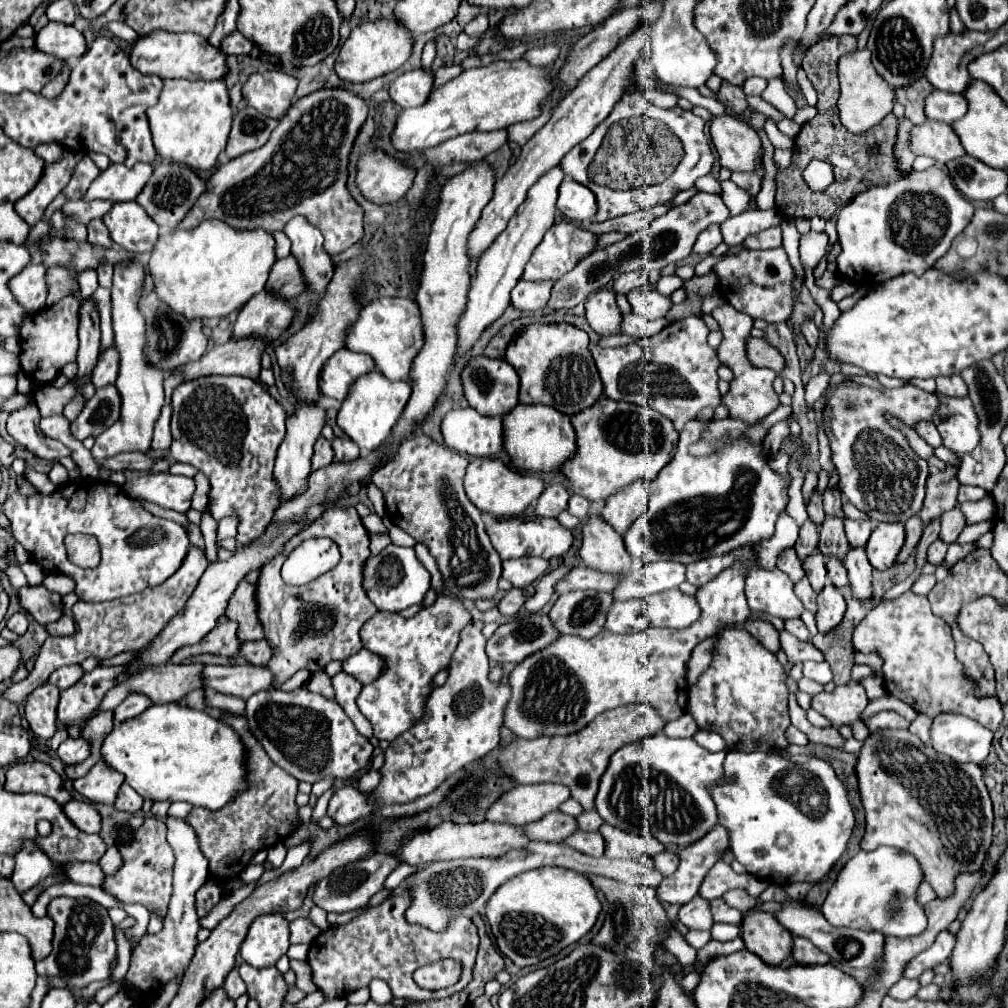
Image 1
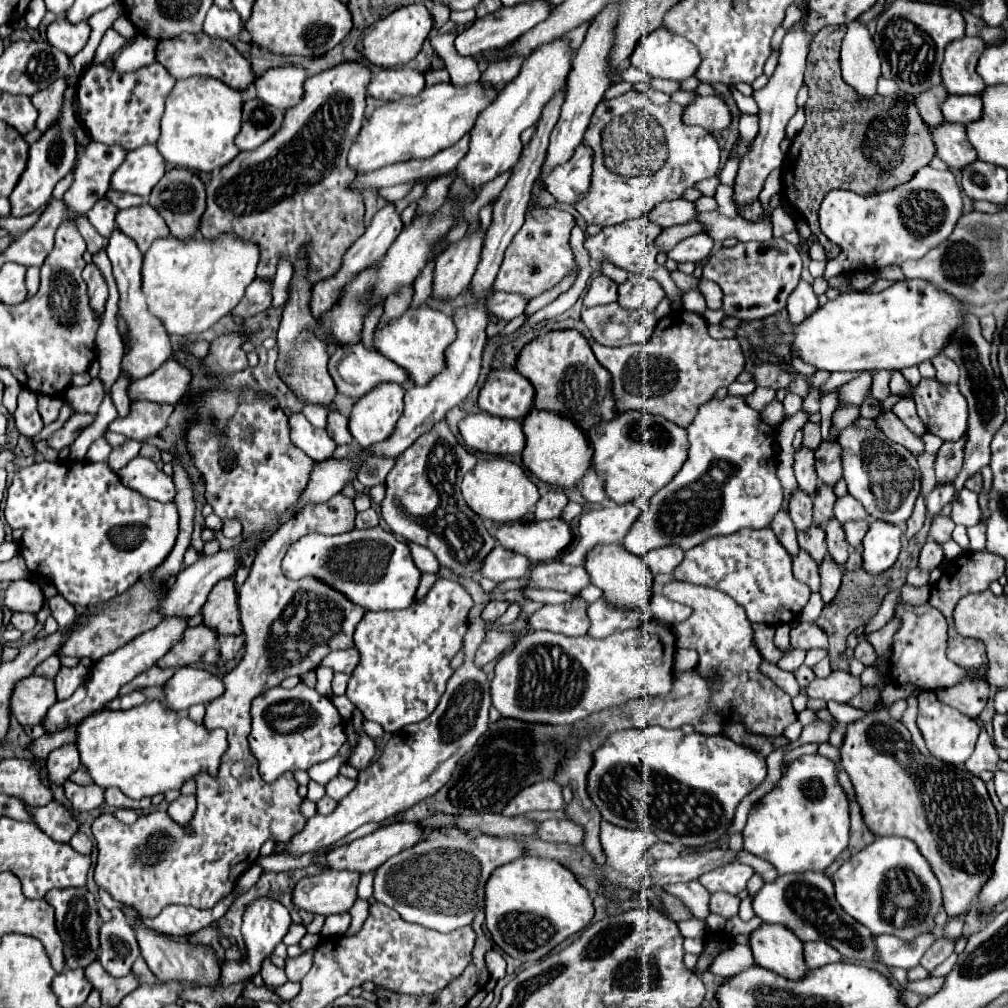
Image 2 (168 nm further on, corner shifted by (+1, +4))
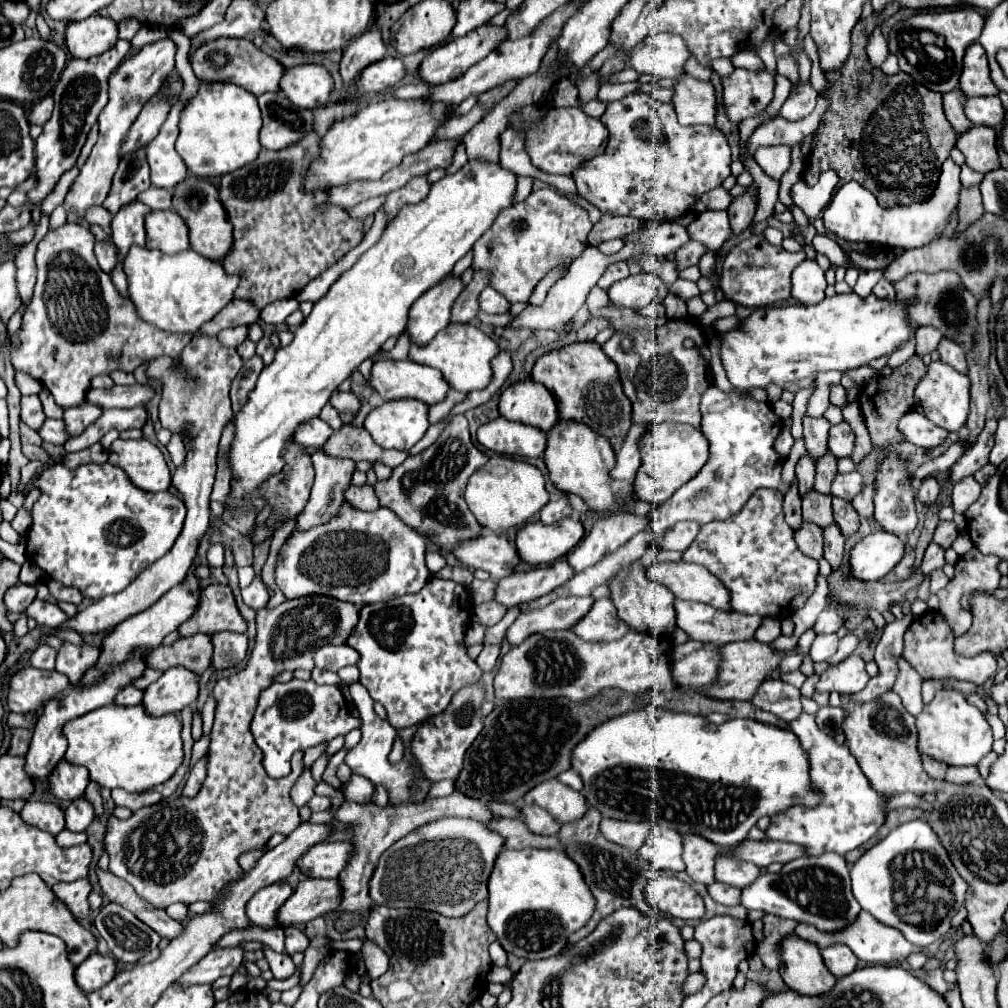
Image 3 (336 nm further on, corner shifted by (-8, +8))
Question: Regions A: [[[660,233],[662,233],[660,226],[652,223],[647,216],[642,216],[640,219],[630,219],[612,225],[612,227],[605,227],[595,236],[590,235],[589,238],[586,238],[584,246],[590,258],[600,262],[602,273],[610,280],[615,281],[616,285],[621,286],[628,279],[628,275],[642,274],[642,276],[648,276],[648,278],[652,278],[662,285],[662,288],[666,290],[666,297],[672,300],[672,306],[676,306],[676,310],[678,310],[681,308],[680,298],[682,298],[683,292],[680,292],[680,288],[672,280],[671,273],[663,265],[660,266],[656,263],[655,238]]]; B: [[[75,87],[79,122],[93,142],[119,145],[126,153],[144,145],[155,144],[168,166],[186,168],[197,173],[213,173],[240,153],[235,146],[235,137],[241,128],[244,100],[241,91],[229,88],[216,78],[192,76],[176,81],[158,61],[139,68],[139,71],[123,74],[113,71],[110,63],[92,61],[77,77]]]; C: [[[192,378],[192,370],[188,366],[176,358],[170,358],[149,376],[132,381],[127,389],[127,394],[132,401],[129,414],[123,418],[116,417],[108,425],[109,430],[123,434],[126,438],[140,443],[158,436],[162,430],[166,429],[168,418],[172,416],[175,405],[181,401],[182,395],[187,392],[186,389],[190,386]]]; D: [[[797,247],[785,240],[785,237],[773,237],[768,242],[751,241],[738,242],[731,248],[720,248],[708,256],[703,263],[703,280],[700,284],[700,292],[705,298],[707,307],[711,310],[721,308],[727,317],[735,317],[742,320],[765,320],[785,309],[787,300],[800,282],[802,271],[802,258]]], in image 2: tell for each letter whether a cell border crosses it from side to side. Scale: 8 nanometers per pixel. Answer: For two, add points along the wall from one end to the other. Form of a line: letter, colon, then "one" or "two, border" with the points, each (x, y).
A: two, border (601, 264), (604, 262), (611, 263), (629, 274)
B: two, border (177, 81), (171, 87), (164, 100), (163, 112), (159, 119), (160, 132), (156, 143)
C: two, border (132, 402), (149, 399), (152, 402), (168, 402), (174, 405)
D: two, border (703, 279), (711, 280), (719, 287), (722, 292), (721, 307)

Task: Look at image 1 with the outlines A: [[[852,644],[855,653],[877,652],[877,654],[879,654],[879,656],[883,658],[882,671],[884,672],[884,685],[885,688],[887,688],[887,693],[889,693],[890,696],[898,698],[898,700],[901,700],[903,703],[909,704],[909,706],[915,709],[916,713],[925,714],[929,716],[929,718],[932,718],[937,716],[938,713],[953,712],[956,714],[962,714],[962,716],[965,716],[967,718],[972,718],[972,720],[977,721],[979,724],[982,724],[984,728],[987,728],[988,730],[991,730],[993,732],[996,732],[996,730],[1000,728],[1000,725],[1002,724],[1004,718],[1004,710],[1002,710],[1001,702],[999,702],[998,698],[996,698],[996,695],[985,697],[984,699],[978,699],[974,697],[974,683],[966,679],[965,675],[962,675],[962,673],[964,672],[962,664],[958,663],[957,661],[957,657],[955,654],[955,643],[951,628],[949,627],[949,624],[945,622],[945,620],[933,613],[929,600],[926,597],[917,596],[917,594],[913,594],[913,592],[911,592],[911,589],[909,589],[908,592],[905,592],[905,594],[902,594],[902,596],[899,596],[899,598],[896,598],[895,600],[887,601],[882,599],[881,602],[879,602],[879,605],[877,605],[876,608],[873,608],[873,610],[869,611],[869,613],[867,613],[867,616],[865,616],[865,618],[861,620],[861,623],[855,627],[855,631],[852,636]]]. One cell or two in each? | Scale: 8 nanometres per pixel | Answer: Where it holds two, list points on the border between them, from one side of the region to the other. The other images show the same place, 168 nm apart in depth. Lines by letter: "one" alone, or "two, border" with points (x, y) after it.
A: one

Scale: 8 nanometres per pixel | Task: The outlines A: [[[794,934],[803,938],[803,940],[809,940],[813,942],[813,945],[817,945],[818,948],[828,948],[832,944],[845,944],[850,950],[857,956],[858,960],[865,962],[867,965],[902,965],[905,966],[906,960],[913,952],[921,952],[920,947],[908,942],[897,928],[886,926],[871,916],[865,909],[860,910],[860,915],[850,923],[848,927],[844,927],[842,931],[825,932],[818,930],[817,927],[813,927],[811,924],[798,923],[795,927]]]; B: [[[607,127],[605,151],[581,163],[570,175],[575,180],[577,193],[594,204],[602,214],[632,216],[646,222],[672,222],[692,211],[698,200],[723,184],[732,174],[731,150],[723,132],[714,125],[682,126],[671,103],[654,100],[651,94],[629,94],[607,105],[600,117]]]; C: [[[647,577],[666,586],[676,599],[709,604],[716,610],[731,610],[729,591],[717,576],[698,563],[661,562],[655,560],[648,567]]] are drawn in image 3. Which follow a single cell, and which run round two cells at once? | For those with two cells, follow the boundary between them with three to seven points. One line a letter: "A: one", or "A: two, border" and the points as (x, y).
A: one
B: one
C: one

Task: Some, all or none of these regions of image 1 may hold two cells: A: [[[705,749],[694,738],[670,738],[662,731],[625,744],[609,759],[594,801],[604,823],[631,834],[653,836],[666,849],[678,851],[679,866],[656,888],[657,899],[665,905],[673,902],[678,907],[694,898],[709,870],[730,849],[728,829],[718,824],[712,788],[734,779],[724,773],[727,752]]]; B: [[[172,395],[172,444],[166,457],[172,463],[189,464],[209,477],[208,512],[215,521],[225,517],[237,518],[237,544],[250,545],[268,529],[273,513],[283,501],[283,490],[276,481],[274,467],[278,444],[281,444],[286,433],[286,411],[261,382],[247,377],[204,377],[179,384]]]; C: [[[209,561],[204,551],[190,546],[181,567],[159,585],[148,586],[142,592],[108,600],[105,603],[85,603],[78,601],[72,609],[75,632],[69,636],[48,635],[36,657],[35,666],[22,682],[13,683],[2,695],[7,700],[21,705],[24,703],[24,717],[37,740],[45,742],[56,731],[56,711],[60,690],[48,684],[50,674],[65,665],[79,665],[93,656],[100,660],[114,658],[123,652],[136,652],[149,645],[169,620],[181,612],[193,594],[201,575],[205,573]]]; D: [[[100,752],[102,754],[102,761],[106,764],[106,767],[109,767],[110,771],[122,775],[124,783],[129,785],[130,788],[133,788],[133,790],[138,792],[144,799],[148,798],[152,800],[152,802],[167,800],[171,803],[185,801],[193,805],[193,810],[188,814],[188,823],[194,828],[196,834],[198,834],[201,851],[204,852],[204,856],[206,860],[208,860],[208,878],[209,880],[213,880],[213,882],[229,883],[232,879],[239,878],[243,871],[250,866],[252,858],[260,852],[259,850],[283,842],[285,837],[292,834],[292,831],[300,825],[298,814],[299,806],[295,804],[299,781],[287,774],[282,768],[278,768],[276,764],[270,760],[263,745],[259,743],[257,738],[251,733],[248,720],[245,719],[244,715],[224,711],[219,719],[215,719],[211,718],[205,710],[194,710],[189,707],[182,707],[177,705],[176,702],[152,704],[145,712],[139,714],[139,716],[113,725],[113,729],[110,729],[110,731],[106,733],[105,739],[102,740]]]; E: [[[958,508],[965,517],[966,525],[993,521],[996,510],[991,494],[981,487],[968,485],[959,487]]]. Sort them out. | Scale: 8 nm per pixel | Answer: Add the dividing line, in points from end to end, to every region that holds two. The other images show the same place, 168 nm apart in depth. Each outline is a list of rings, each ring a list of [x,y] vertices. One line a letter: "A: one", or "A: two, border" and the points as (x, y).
A: two, border (717, 823), (699, 839), (678, 851)
B: one
C: two, border (47, 683), (40, 683), (26, 696), (24, 702)
D: two, border (218, 720), (226, 723), (244, 746), (246, 787), (215, 810), (202, 806), (194, 807)
E: two, border (988, 493), (985, 497), (978, 500), (967, 500), (958, 503)

